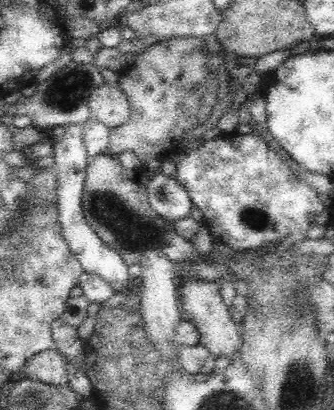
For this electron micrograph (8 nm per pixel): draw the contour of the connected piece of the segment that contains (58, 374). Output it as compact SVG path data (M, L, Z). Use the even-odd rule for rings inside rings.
M51 348L31 356L18 375L53 386L63 386L68 384L67 363L68 360L56 348Z

